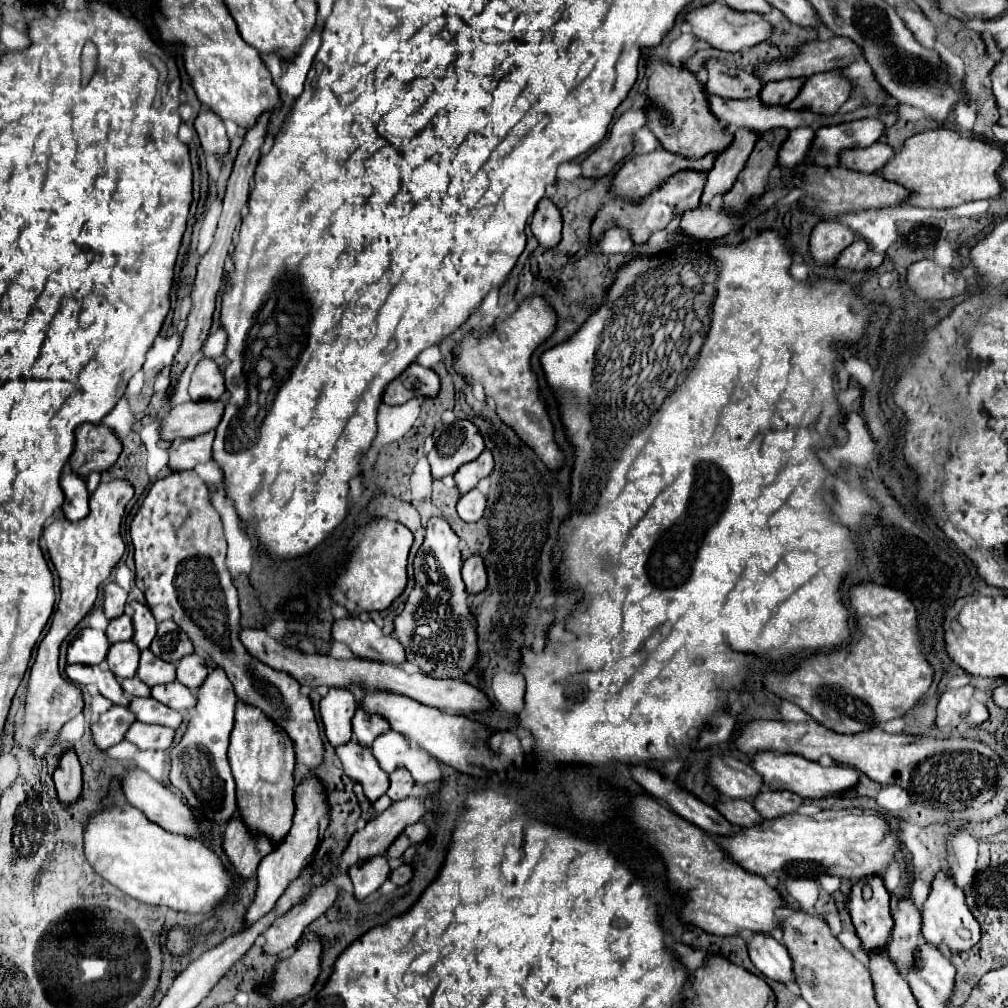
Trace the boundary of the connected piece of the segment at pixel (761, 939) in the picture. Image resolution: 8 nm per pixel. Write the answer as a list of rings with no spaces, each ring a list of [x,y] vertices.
[[[754,935],[748,939],[748,953],[752,963],[762,971],[764,977],[780,983],[796,981],[794,963],[788,949],[770,935]]]

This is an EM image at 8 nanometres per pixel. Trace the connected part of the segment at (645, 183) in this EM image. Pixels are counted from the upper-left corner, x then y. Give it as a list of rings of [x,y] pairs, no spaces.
[[[656,149],[648,155],[636,155],[632,159],[628,159],[624,163],[624,167],[616,173],[614,177],[614,193],[618,197],[624,197],[624,199],[642,199],[646,197],[648,193],[652,193],[660,183],[664,183],[670,175],[674,175],[676,171],[682,171],[682,169],[696,169],[696,171],[710,171],[712,163],[716,161],[716,153],[712,155],[704,155],[700,159],[688,159],[684,155],[676,155],[672,151],[666,151],[666,149]]]

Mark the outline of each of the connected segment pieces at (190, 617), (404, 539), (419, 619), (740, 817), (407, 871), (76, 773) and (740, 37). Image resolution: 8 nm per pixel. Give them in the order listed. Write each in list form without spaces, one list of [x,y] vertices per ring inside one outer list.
[[[174,473],[152,485],[148,495],[144,497],[138,513],[130,523],[130,537],[134,545],[134,561],[136,561],[136,587],[144,593],[150,607],[160,603],[172,607],[172,619],[176,625],[190,637],[196,649],[204,649],[210,659],[222,667],[228,679],[234,685],[238,699],[246,705],[258,707],[270,721],[274,721],[280,729],[288,733],[296,753],[296,769],[294,781],[300,783],[306,775],[316,777],[318,769],[324,763],[324,741],[320,737],[320,727],[316,723],[316,715],[308,695],[300,693],[300,683],[292,679],[292,675],[284,675],[284,671],[276,671],[254,655],[248,655],[248,649],[240,643],[240,607],[236,587],[232,585],[230,573],[224,565],[226,559],[226,539],[222,533],[220,515],[210,503],[208,487],[200,479],[198,473]]]
[[[378,519],[366,525],[356,539],[354,553],[332,587],[332,599],[346,607],[350,615],[362,615],[372,611],[384,611],[392,605],[396,597],[402,595],[408,583],[408,553],[412,547],[412,533],[402,523],[388,519]]]
[[[430,517],[426,525],[426,537],[416,553],[414,559],[414,577],[416,585],[424,591],[420,597],[412,597],[416,601],[406,601],[406,607],[400,617],[394,621],[394,635],[398,635],[400,643],[406,649],[406,659],[414,665],[418,665],[424,673],[432,677],[452,677],[452,679],[462,679],[462,675],[472,667],[478,655],[476,647],[476,621],[470,615],[468,609],[468,593],[464,591],[464,583],[460,577],[462,569],[462,559],[460,559],[460,539],[452,531],[452,527],[446,523],[444,517]]]
[[[730,799],[726,803],[718,803],[716,809],[736,827],[758,827],[762,825],[764,817],[754,809],[752,803],[742,799]]]
[[[402,863],[398,869],[394,869],[394,871],[390,873],[390,881],[392,881],[394,885],[406,885],[406,883],[410,881],[410,877],[412,877],[412,867],[406,865],[406,863]]]
[[[66,747],[60,757],[60,765],[54,771],[54,785],[62,805],[70,805],[80,797],[82,769],[72,747]]]
[[[708,3],[704,7],[696,7],[686,13],[684,21],[692,27],[692,33],[696,39],[706,41],[714,49],[722,51],[742,51],[748,47],[754,47],[756,43],[764,41],[770,37],[770,23],[762,19],[758,13],[742,13],[726,7],[724,3]]]

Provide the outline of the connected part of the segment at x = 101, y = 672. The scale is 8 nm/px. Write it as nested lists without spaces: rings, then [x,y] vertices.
[[[66,665],[66,675],[76,685],[96,685],[98,691],[114,705],[128,705],[124,691],[112,671],[102,665]]]

